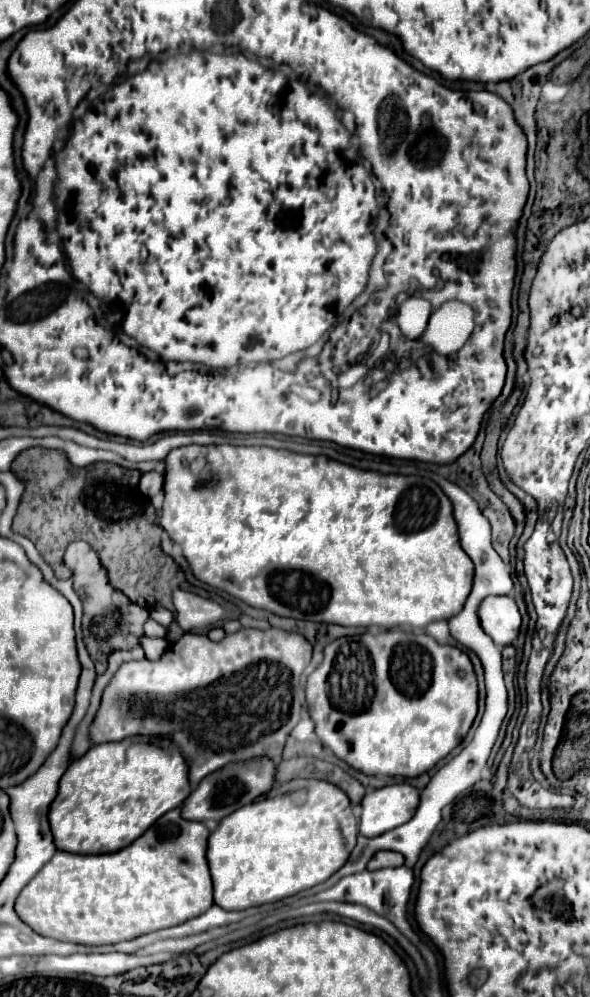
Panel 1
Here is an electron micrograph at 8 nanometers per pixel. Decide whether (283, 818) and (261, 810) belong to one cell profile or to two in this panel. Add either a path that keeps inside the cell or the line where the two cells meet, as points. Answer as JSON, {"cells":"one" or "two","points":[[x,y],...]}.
{"cells":"one","points":[[272,812]]}

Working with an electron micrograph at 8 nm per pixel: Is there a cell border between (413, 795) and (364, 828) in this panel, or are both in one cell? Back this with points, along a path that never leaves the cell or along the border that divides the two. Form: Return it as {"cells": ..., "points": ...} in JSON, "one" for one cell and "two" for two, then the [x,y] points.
{"cells":"one","points":[[388,813],[370,828]]}

